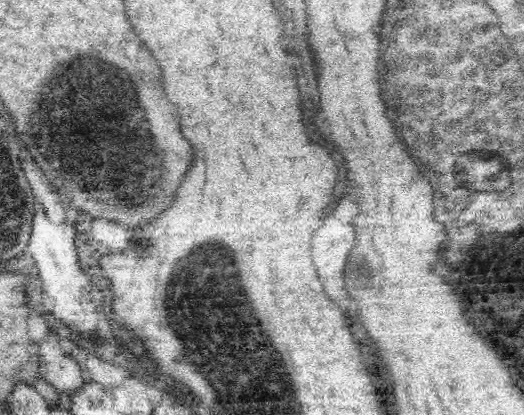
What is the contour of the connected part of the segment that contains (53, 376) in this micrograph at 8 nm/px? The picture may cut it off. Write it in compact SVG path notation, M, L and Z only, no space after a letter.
M49 331L47 335L43 335L38 343L38 371L49 382L55 386L57 391L71 395L82 383L81 369L79 364L70 356L68 347L59 338L55 331Z

